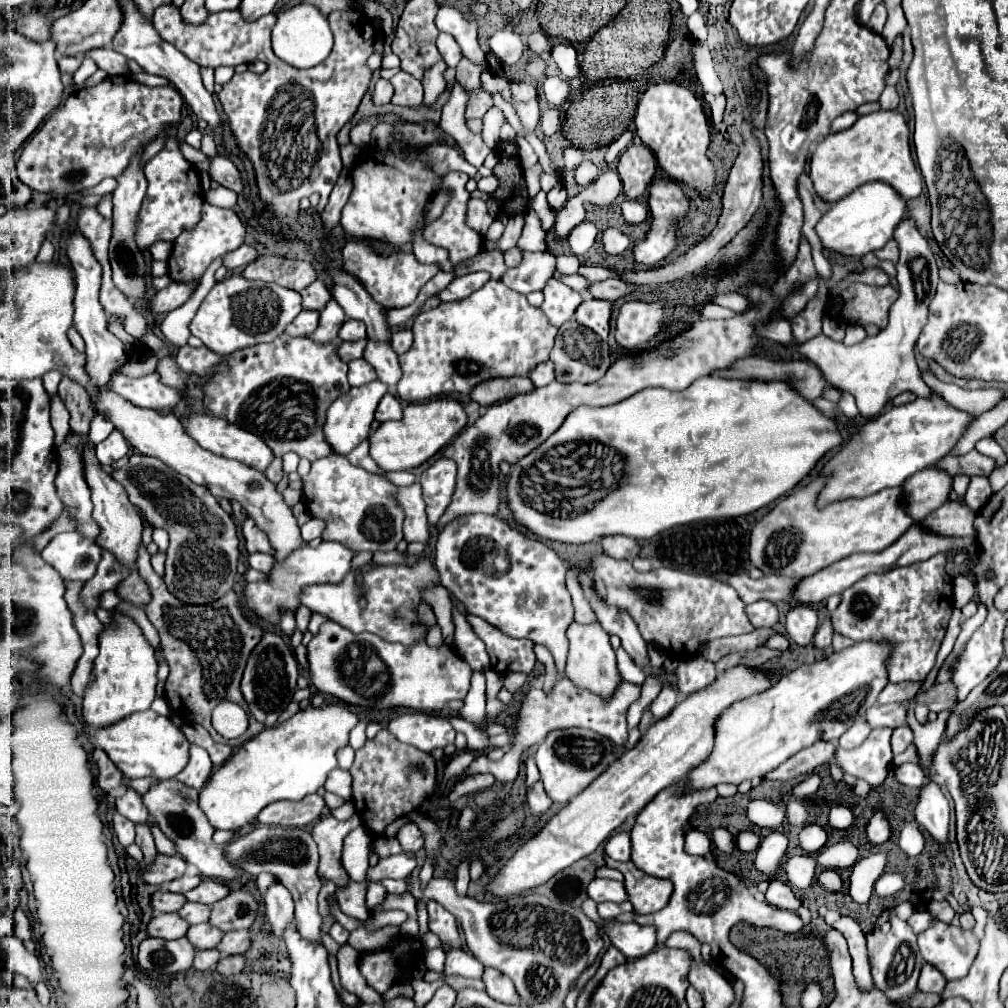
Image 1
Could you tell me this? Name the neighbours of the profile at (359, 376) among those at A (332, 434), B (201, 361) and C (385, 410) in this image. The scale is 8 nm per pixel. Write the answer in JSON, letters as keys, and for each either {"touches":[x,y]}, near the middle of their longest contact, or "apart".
{"A":{"touches":[363,384]},"B":{"touches":[347,377]},"C":"apart"}

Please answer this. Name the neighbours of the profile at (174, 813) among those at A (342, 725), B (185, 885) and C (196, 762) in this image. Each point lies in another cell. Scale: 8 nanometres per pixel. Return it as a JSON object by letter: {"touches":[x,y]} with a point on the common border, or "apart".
{"A":{"touches":[203,812]},"B":{"touches":[193,874]},"C":{"touches":[187,785]}}

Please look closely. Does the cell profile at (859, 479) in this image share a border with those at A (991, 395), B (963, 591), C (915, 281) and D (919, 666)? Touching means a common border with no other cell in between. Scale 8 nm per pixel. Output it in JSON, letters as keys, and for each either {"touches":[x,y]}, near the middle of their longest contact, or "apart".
{"A":{"touches":[952,404]},"B":"apart","C":{"touches":[877,415]},"D":"apart"}

